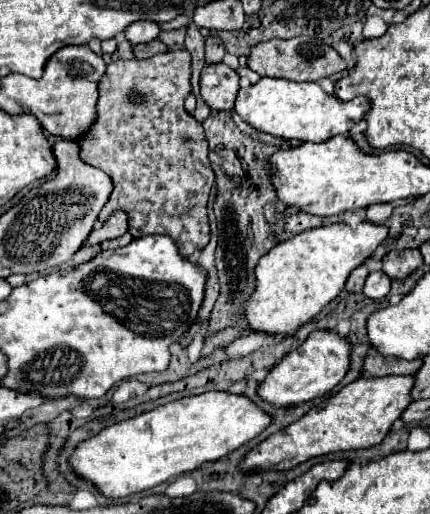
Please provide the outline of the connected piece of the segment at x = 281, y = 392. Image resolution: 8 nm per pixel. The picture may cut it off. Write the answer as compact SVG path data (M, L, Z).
M319 329L313 331L307 341L285 355L281 363L277 363L265 381L259 385L259 395L273 405L299 405L329 393L349 371L351 365L351 349L353 345L335 331Z

